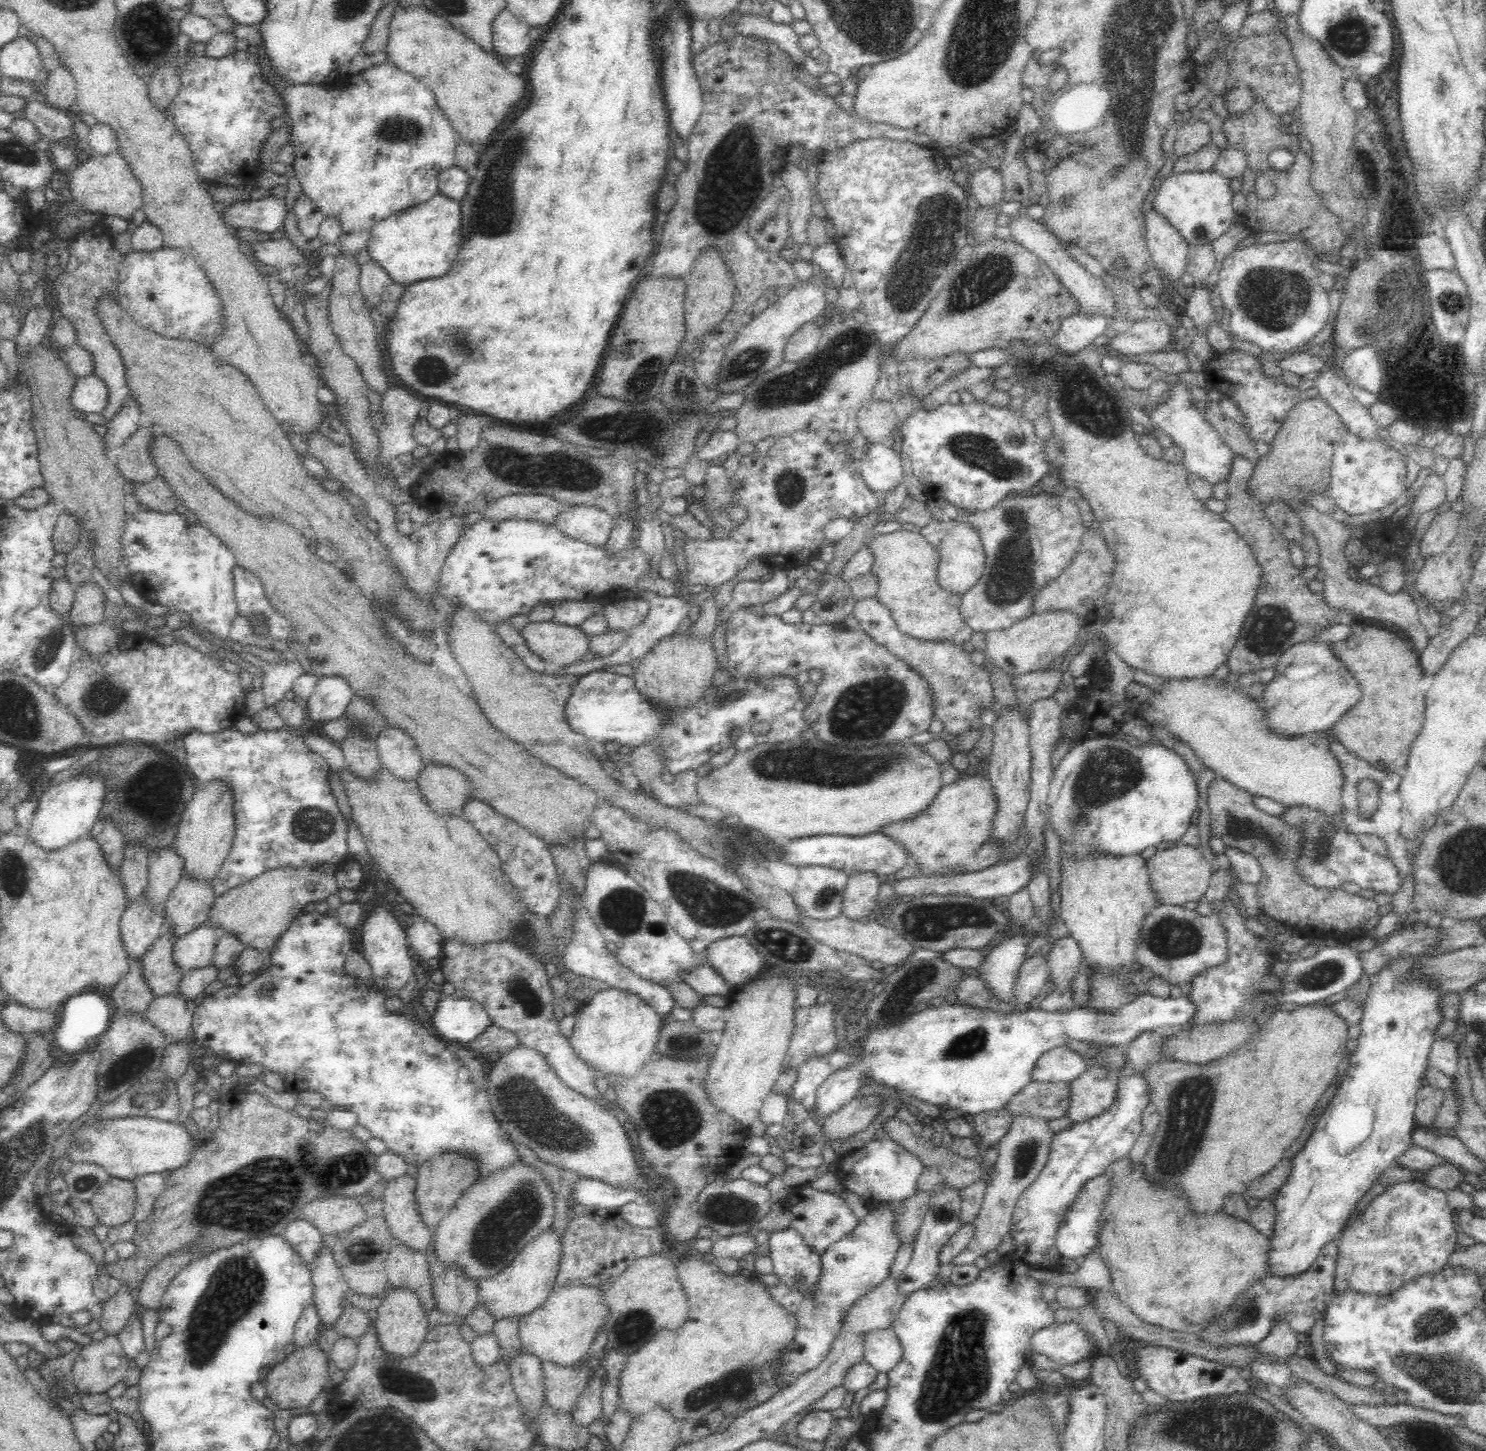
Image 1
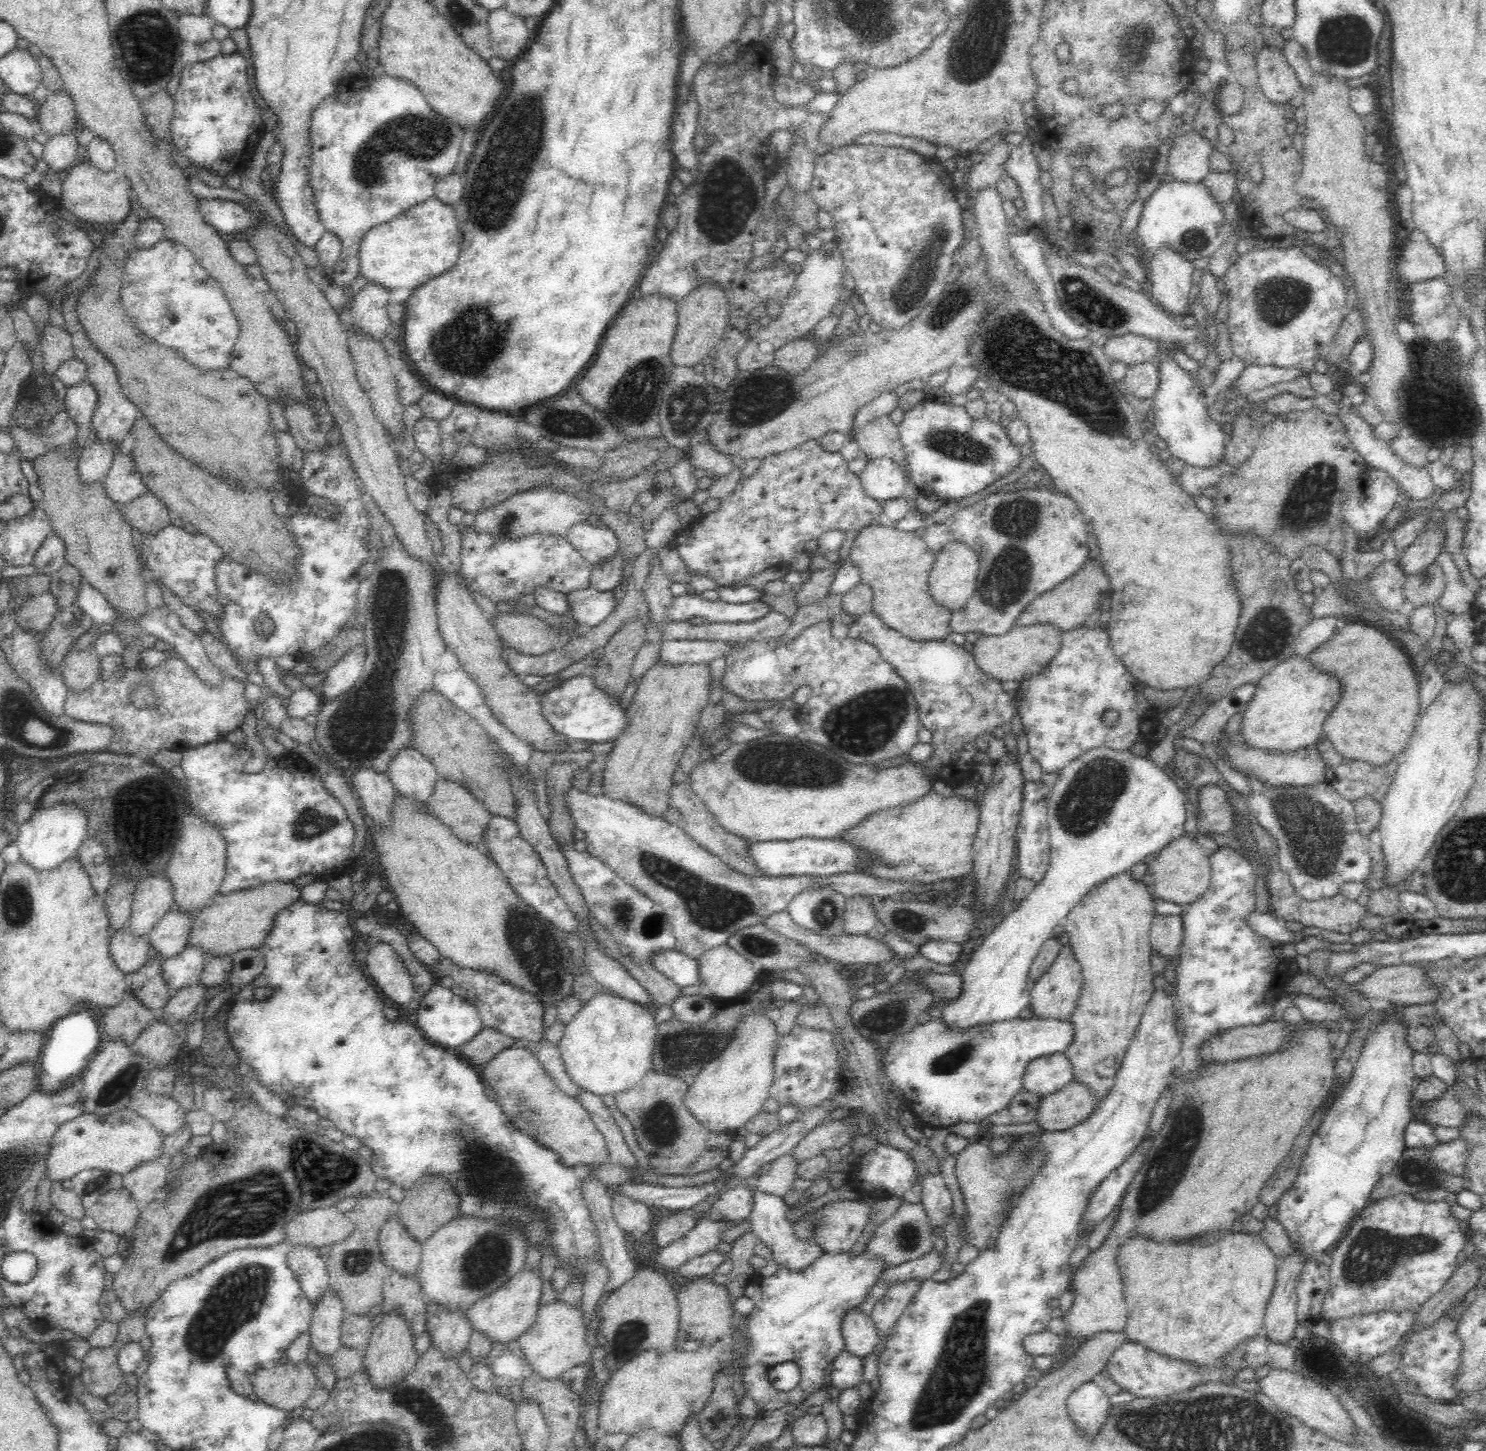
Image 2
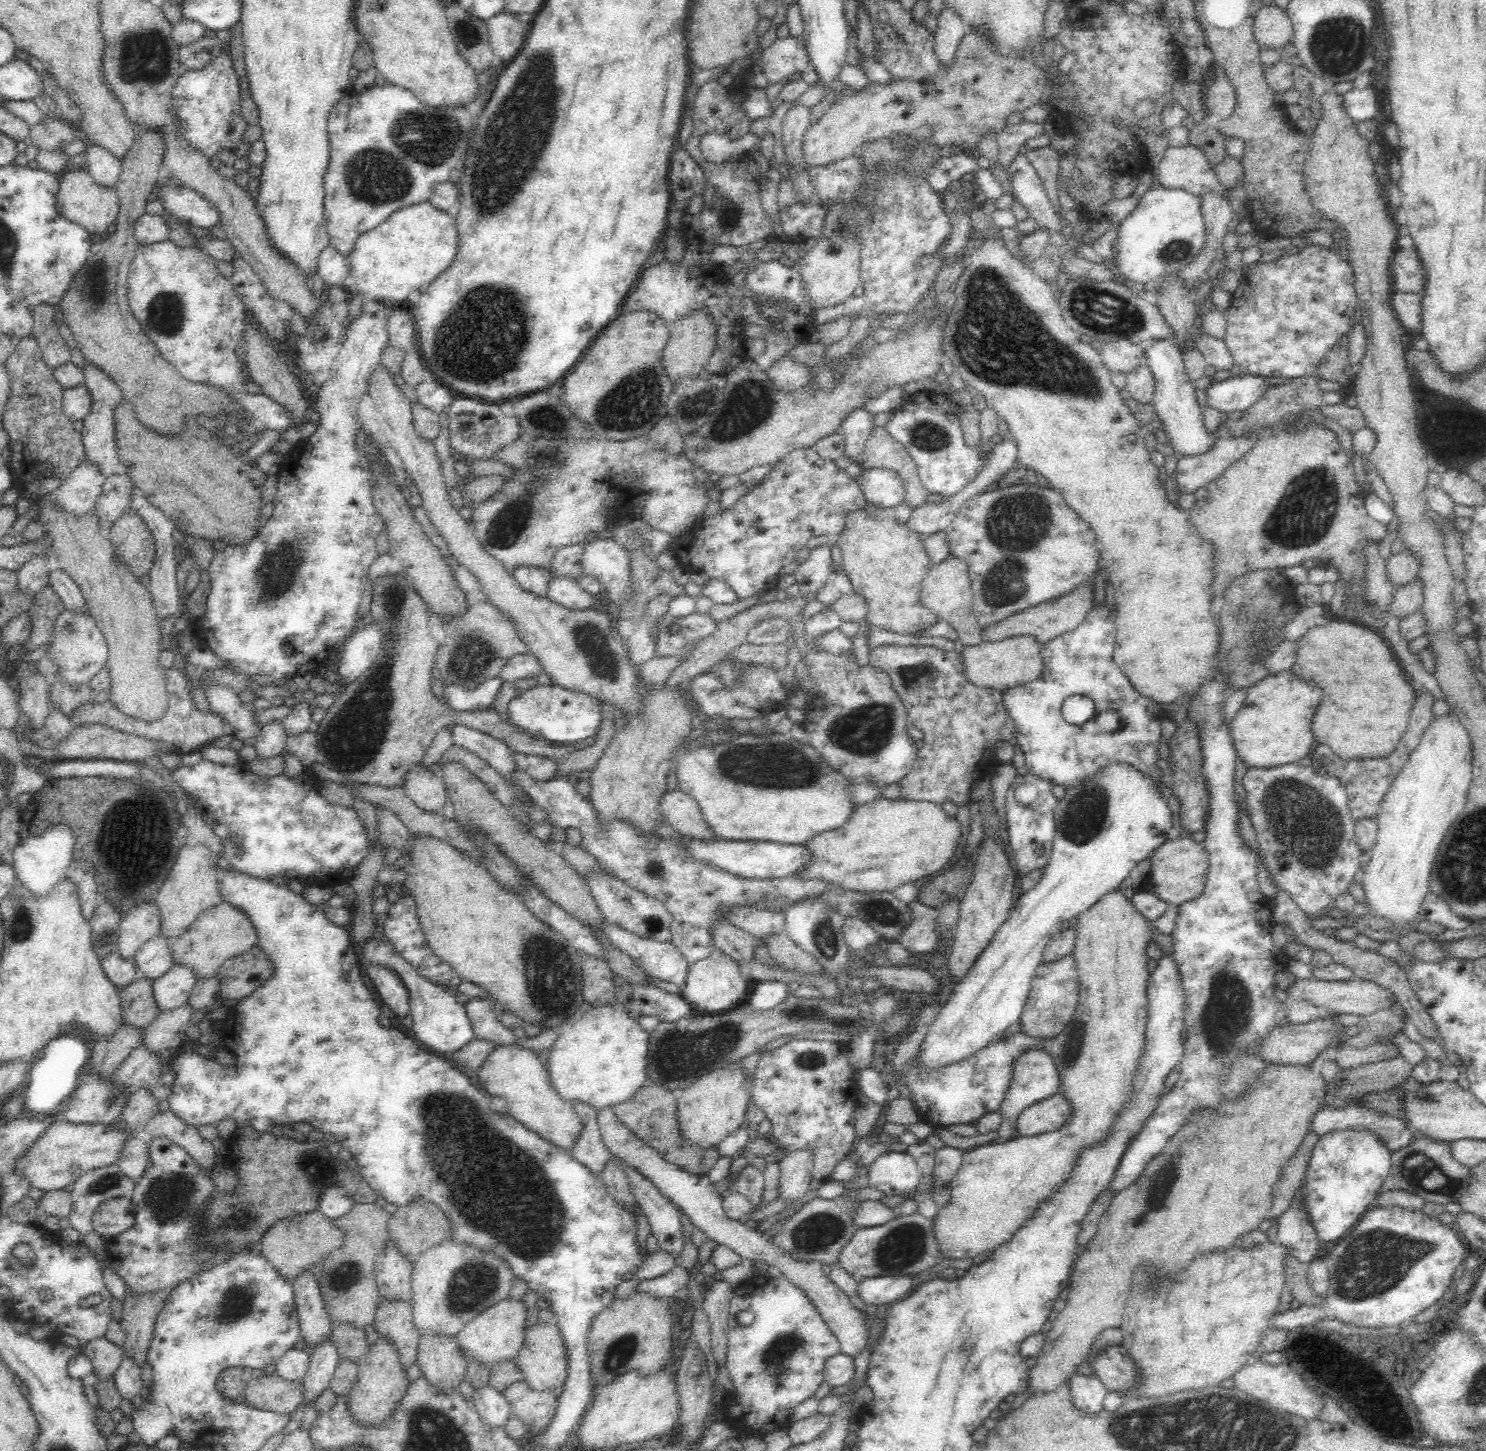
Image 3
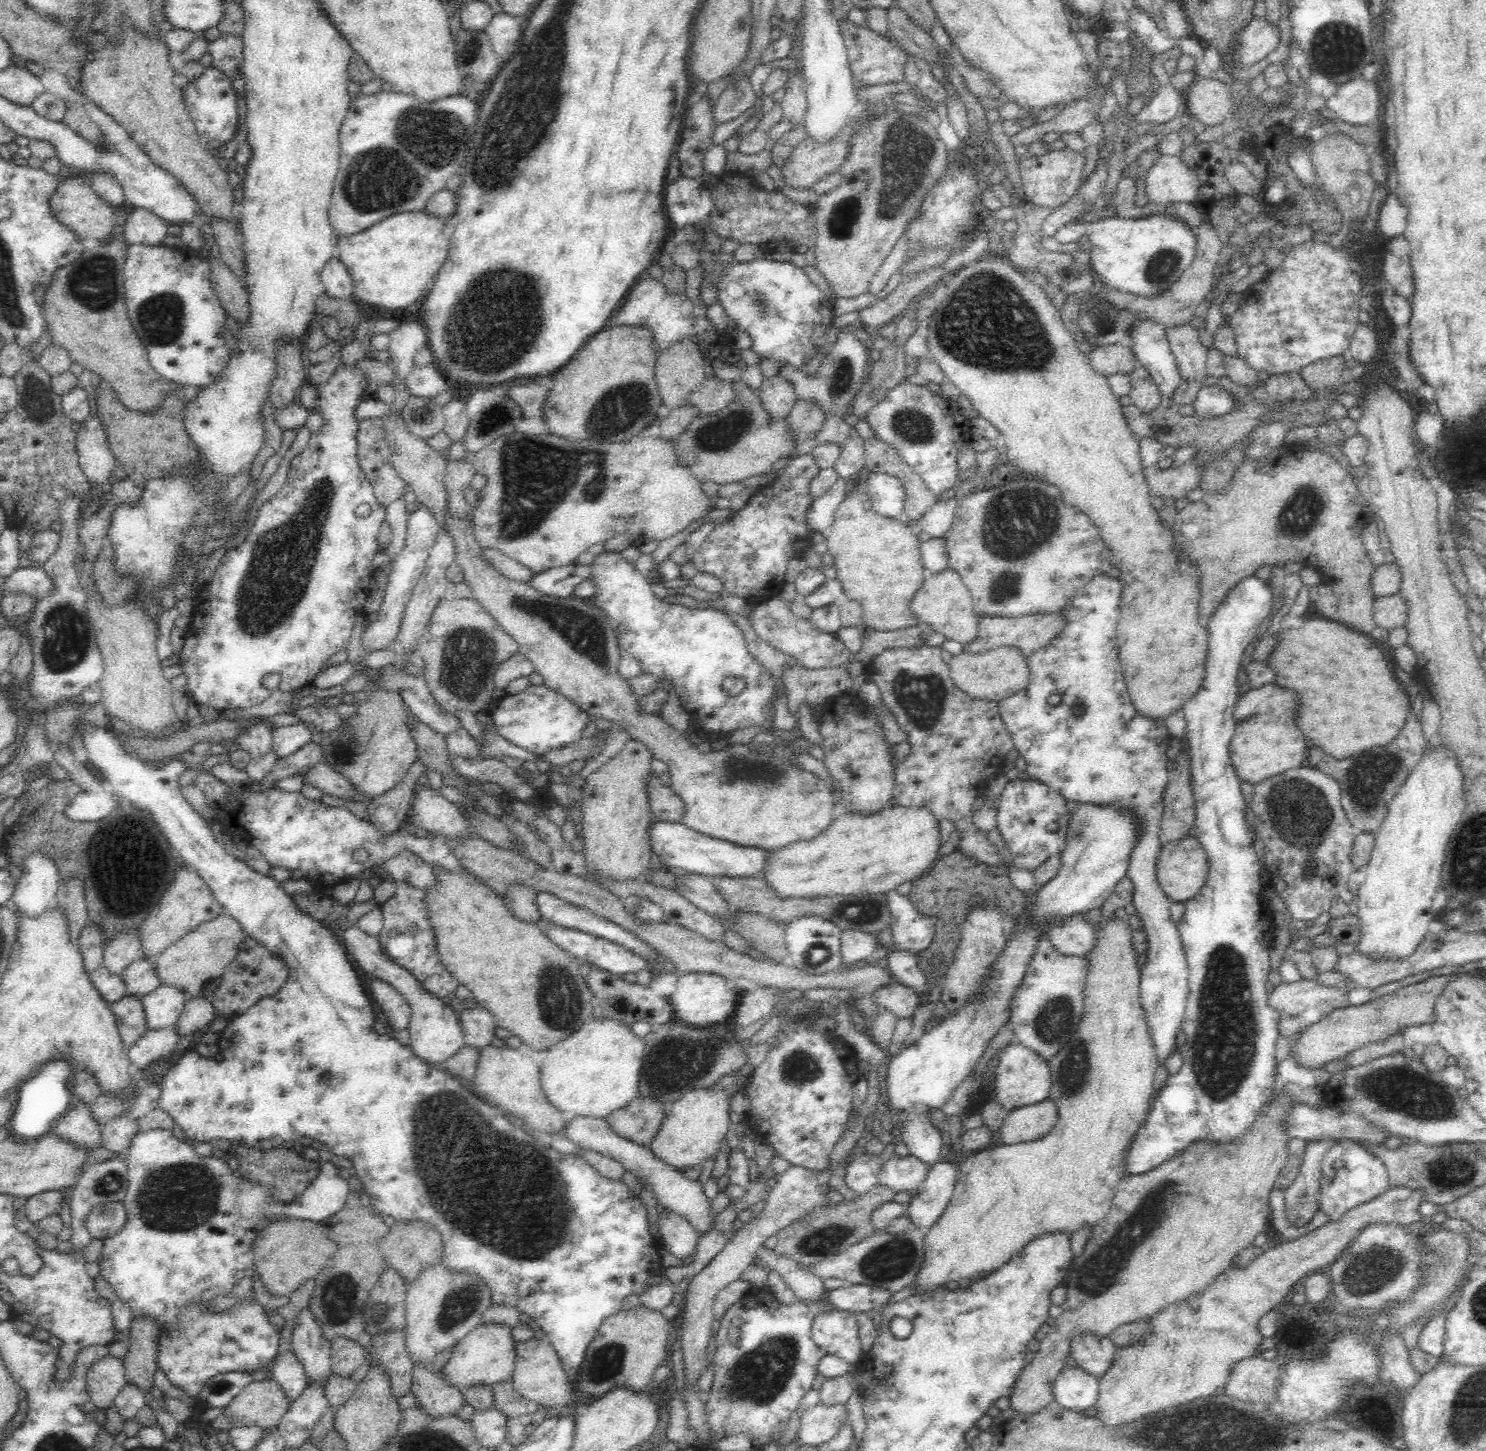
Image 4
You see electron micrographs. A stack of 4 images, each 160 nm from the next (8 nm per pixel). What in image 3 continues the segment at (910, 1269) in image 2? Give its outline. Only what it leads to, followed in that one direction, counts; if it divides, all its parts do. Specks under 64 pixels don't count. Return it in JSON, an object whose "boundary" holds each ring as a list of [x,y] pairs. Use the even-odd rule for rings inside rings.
{"boundary":[[[877,1276],[858,1280],[857,1295],[873,1310],[879,1304],[890,1304],[908,1294],[917,1276]]]}

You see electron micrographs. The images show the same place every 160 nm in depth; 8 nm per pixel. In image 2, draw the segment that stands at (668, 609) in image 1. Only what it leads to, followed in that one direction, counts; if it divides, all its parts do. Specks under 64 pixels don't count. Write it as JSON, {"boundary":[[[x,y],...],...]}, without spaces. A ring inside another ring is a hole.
{"boundary":[[[696,595],[675,596],[670,611],[672,621],[753,622],[766,616],[770,606],[755,600],[744,604],[732,604],[720,600],[708,600]]]}

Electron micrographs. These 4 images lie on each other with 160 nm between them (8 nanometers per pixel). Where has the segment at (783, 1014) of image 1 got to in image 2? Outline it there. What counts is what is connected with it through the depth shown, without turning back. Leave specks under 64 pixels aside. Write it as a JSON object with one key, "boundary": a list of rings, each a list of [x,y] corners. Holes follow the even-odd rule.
{"boundary":[[[748,1016],[740,1022],[732,1042],[723,1051],[707,1062],[688,1086],[684,1098],[689,1112],[710,1131],[735,1131],[761,1112],[769,1098],[770,1085],[774,1078],[774,1048],[780,1038],[776,1026],[766,1016]]]}

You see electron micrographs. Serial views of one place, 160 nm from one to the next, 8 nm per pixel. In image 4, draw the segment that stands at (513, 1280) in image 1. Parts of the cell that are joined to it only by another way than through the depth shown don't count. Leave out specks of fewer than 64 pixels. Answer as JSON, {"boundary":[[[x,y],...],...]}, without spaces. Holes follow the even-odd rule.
{"boundary":[[[498,1324],[477,1325],[452,1350],[452,1355],[441,1368],[444,1379],[462,1390],[476,1385],[491,1385],[510,1380],[516,1362],[516,1349],[510,1327]]]}

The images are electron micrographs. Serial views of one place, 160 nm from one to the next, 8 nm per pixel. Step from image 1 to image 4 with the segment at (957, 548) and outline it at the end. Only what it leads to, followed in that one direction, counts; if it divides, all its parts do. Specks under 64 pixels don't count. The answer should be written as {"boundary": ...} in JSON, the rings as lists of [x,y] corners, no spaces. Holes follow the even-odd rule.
{"boundary":[[[946,568],[938,574],[927,576],[908,607],[918,623],[928,624],[944,640],[955,640],[965,645],[976,638],[979,617],[974,613],[972,595],[960,575],[952,569]]]}

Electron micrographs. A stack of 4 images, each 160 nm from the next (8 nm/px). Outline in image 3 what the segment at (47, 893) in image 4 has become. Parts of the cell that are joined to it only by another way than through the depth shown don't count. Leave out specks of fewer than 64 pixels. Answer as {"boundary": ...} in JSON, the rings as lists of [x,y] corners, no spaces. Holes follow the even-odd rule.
{"boundary":[[[52,825],[45,831],[21,840],[13,850],[13,869],[17,882],[34,895],[45,895],[63,880],[72,860],[74,835],[68,825]]]}

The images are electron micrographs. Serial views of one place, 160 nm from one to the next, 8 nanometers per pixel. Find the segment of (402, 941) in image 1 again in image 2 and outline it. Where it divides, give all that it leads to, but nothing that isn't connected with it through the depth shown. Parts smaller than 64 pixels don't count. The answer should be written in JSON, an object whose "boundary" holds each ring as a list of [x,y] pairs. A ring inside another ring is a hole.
{"boundary":[[[376,944],[369,950],[363,972],[374,979],[382,995],[402,1008],[407,1008],[417,996],[410,974],[388,944]]]}

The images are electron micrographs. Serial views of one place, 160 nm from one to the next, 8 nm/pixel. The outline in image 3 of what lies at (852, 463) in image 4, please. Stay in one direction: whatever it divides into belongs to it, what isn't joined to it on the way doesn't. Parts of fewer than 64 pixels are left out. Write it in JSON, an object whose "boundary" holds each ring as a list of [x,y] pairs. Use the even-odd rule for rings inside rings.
{"boundary":[[[860,408],[852,410],[838,430],[844,435],[845,454],[851,463],[859,462],[859,456],[866,446],[866,441],[873,429],[873,415]]]}

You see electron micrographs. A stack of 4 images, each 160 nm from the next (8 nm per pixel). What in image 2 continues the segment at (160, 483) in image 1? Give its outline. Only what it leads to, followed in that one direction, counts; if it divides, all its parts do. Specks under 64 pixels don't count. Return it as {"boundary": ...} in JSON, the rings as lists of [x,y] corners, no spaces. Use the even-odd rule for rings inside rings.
{"boundary":[[[147,492],[144,496],[123,504],[119,514],[127,520],[127,524],[141,532],[142,536],[148,533],[157,533],[170,525],[169,508],[161,504],[161,500],[154,494]]]}

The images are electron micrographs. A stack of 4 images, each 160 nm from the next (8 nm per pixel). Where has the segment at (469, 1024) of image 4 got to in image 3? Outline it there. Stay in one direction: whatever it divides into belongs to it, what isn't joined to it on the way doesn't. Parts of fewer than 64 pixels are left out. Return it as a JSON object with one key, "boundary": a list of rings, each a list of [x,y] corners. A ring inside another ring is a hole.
{"boundary":[[[472,999],[465,1005],[476,1040],[488,1040],[498,1045],[519,1046],[520,1039],[506,1029],[497,1014],[497,1008],[488,999]]]}

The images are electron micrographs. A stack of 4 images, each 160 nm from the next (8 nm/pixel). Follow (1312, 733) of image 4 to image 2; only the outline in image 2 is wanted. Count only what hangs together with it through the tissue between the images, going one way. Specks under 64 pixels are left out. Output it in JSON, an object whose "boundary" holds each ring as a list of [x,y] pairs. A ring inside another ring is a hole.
{"boundary":[[[1348,623],[1344,628],[1337,628],[1330,640],[1324,640],[1320,646],[1316,646],[1307,654],[1306,659],[1316,669],[1330,668],[1330,672],[1334,672],[1334,676],[1342,676],[1342,684],[1346,684],[1346,700],[1342,700],[1342,704],[1334,708],[1324,728],[1324,736],[1334,744],[1336,752],[1344,758],[1362,760],[1375,766],[1398,760],[1407,747],[1406,744],[1414,732],[1414,722],[1418,718],[1418,680],[1412,670],[1412,657],[1408,657],[1404,650],[1400,649],[1400,645],[1396,648],[1394,639],[1388,638],[1384,632],[1372,626]]]}

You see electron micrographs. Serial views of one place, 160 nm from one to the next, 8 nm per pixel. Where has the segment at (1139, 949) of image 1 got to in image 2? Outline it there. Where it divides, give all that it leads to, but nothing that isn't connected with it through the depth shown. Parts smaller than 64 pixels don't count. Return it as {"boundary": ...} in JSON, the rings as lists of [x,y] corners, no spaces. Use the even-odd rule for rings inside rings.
{"boundary":[[[1154,915],[1149,932],[1151,950],[1166,960],[1179,958],[1182,947],[1182,919],[1180,915]]]}

